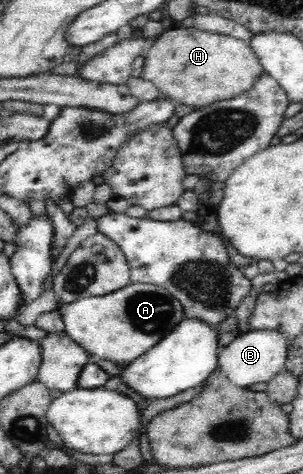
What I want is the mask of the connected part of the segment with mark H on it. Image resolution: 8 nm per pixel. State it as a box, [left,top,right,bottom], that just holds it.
[141,25,265,107]

